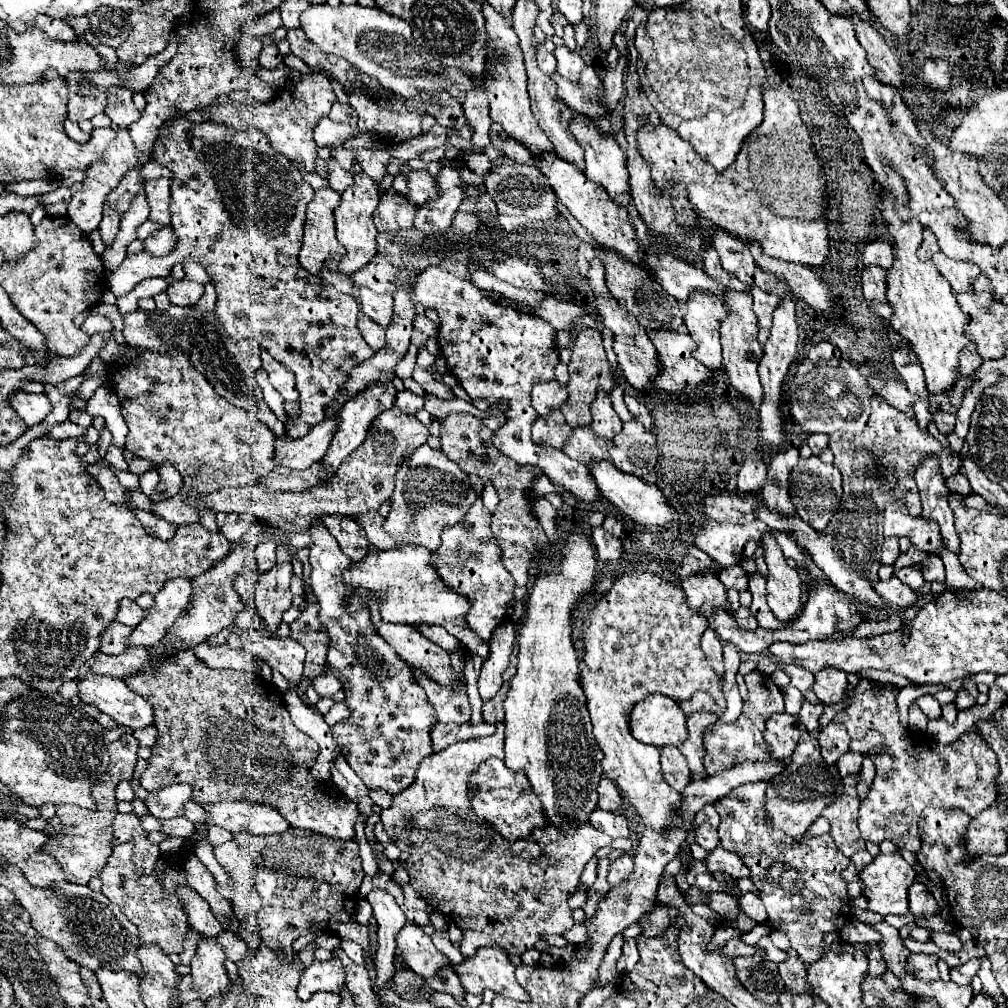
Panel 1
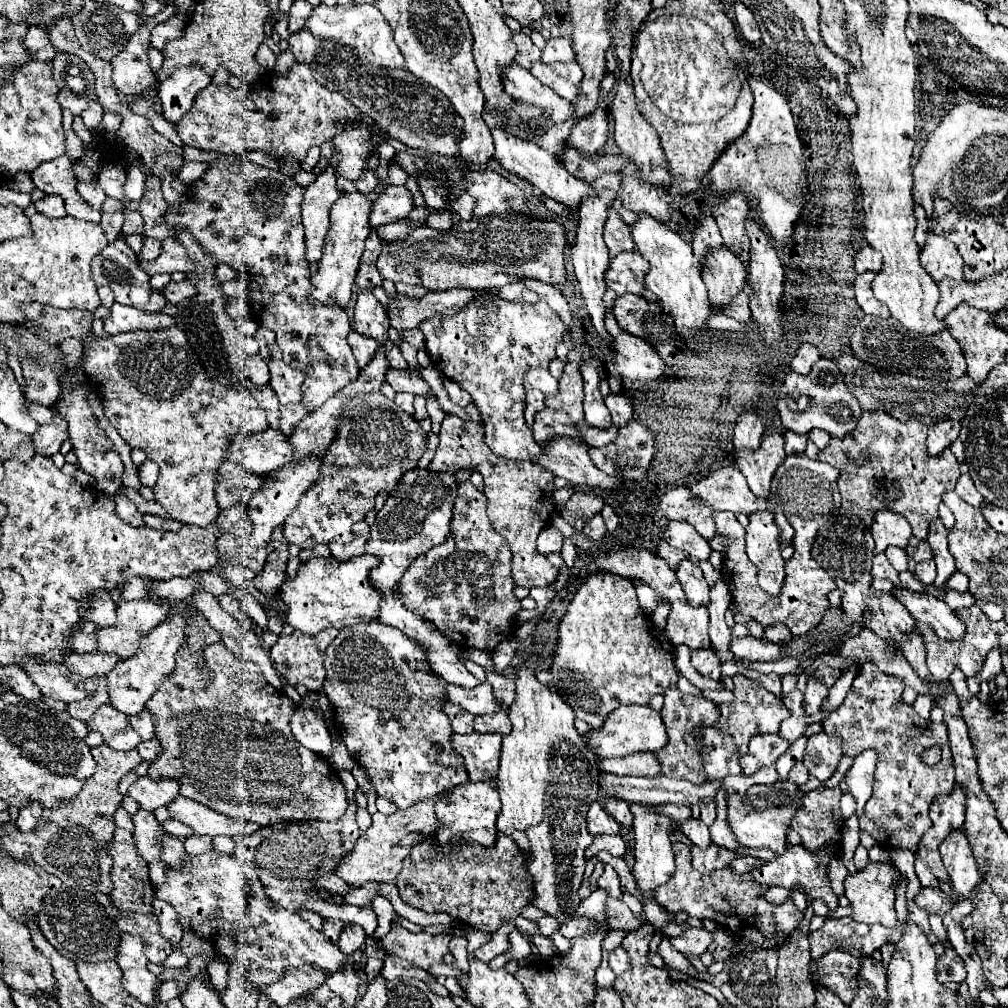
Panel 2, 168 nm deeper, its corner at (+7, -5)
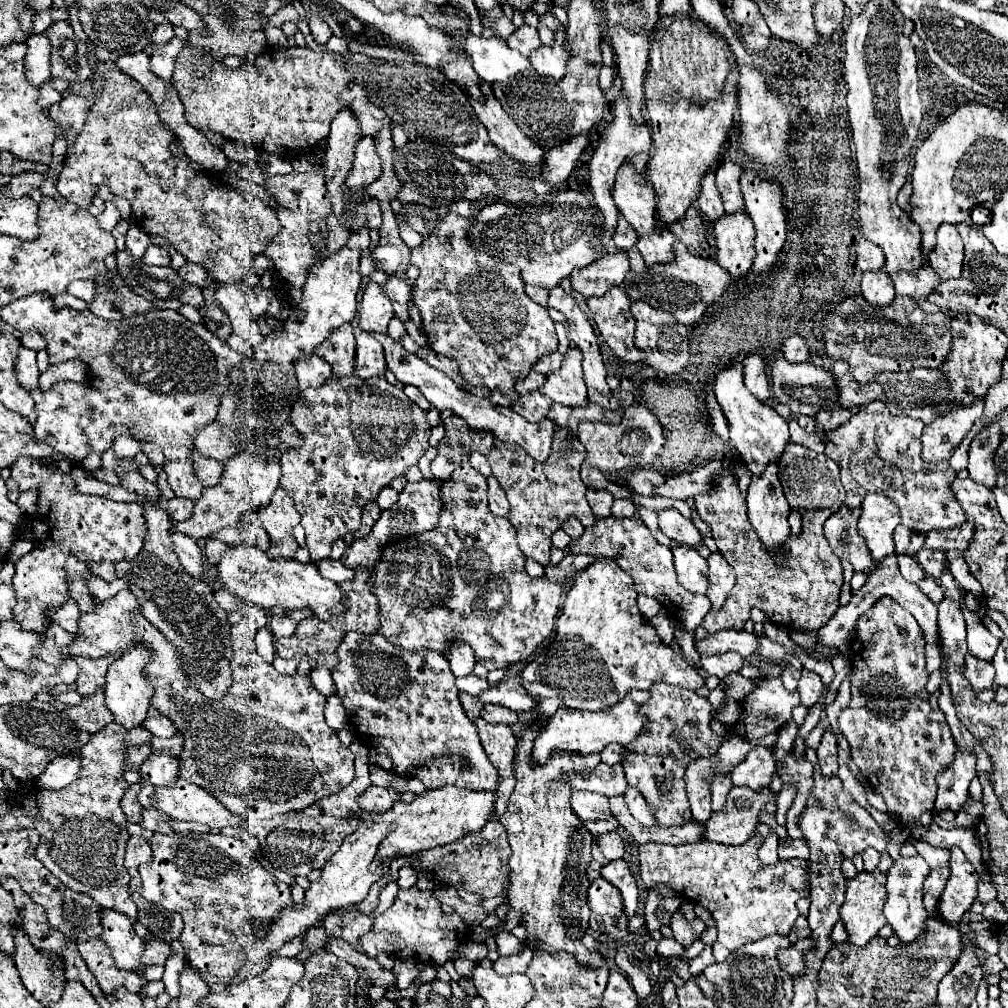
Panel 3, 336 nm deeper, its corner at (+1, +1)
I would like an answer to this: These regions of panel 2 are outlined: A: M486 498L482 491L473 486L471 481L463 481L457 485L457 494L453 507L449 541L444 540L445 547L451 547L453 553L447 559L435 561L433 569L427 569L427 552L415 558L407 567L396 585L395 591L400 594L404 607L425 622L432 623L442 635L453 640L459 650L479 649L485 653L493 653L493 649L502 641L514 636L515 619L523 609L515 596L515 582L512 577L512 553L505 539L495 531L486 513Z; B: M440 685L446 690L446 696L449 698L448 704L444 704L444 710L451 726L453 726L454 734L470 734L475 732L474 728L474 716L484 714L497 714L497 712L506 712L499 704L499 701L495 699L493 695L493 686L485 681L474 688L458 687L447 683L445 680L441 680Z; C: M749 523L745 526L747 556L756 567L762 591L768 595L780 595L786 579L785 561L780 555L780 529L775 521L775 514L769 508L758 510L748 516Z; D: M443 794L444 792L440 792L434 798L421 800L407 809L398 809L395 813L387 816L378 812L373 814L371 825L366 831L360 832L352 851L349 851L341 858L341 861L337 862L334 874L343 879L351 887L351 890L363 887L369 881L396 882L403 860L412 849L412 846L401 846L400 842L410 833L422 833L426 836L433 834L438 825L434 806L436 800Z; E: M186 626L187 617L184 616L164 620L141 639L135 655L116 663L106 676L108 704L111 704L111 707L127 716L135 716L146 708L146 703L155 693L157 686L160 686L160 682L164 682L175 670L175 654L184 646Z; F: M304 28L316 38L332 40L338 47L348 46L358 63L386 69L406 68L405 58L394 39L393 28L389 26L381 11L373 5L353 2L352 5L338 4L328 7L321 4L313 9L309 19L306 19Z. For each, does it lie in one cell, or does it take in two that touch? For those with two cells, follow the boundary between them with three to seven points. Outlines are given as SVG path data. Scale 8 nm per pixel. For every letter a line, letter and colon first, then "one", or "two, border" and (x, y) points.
A: one
B: two, border (449, 702), (460, 705), (474, 715)
C: one
D: one
E: one
F: one

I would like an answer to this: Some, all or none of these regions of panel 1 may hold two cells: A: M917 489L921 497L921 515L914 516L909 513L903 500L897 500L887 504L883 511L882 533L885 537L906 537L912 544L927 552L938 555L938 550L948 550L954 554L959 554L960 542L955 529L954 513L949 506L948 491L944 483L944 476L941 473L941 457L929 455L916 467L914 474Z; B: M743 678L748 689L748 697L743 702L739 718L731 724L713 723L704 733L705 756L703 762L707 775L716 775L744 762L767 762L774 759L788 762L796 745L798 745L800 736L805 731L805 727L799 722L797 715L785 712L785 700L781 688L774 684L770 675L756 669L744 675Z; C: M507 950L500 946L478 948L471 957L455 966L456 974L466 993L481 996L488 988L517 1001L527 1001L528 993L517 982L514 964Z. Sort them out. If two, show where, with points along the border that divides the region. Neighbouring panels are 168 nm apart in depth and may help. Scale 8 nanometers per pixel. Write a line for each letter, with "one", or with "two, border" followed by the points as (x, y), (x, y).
A: two, border (921, 515), (931, 518), (936, 523), (939, 528), (940, 539), (945, 547)
B: two, border (784, 711), (775, 712), (765, 722), (763, 729), (764, 742), (774, 758)
C: one

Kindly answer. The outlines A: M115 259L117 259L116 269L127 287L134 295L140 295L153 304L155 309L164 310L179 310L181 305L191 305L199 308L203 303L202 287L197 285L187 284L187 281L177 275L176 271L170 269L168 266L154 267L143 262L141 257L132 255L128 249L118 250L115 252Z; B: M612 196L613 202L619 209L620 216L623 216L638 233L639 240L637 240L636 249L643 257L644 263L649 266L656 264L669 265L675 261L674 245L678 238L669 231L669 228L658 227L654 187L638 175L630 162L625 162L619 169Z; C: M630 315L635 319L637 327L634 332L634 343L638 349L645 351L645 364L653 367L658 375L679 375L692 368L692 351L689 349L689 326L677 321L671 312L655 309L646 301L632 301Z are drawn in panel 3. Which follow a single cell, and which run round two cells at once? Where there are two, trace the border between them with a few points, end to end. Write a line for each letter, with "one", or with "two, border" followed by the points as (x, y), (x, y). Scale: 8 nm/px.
A: one
B: one
C: one

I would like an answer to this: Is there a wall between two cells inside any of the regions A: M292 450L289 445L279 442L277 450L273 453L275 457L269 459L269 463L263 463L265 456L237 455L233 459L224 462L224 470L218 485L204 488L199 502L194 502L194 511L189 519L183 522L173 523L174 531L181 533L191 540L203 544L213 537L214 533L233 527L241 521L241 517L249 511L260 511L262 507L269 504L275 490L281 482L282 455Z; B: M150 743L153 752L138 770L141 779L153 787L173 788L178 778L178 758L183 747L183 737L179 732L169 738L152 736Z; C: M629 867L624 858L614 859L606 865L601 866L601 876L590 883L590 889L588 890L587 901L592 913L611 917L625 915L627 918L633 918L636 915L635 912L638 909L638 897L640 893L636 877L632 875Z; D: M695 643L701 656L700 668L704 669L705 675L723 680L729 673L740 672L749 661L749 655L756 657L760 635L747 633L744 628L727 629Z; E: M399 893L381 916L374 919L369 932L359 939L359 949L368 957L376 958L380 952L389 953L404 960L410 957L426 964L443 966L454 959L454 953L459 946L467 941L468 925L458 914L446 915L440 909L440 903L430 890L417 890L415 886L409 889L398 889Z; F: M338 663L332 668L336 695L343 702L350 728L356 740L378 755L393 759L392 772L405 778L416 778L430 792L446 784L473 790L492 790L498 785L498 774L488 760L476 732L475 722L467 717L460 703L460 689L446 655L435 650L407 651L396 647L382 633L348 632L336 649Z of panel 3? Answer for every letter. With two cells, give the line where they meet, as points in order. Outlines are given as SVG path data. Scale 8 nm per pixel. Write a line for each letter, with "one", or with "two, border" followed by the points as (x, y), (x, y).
A: one
B: two, border (152, 753), (163, 751), (177, 758)
C: two, border (600, 877), (602, 876), (608, 880), (620, 893), (625, 914)
D: two, border (700, 655), (730, 650), (737, 652), (747, 661)
E: one
F: one

